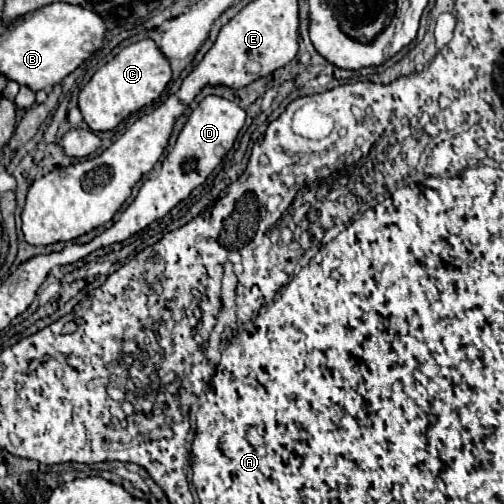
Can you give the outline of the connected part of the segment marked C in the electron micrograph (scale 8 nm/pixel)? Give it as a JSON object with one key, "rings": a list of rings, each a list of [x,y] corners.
{"rings":[[[143,39],[125,47],[115,59],[111,59],[91,77],[91,81],[79,93],[79,109],[85,123],[93,131],[109,131],[115,129],[133,111],[139,111],[141,107],[157,101],[169,81],[169,61],[159,51],[153,39]]]}

